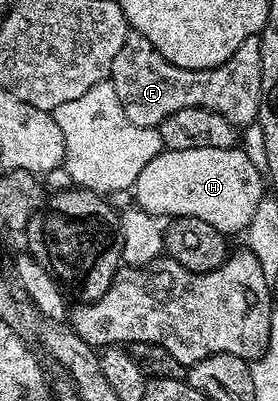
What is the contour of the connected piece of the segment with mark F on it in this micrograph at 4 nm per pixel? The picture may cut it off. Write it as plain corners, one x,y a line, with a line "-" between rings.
129,31
108,80
113,82
115,95
119,95
119,103
123,103
123,111
135,127
158,128
175,111
187,107
210,109
226,117
234,127
246,127
256,122
261,106
261,38
243,39
239,51
219,67
184,69
163,59
143,35

